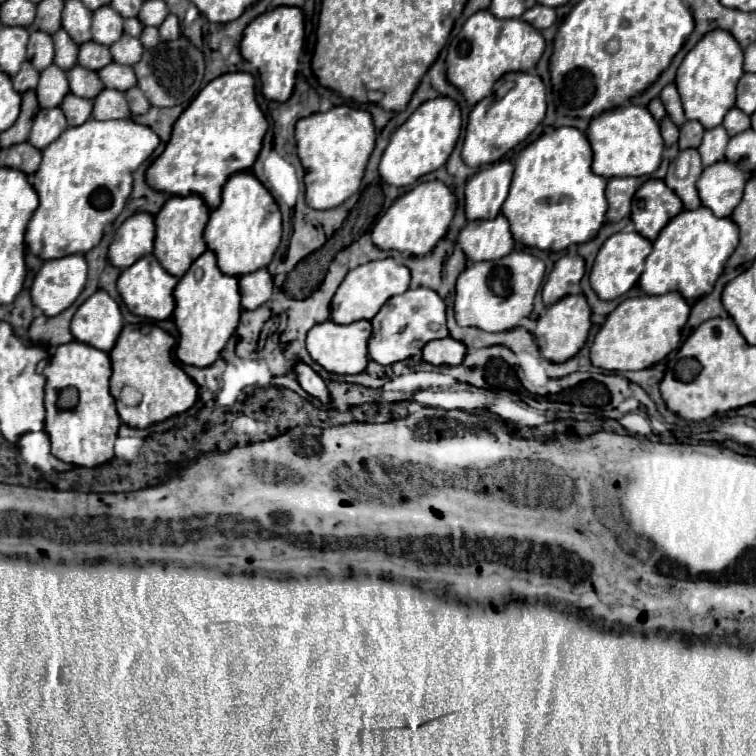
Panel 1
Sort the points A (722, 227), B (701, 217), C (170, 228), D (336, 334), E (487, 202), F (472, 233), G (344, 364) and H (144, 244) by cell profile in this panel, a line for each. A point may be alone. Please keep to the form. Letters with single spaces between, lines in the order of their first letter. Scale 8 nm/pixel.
A B
C
D G
E
F
H

